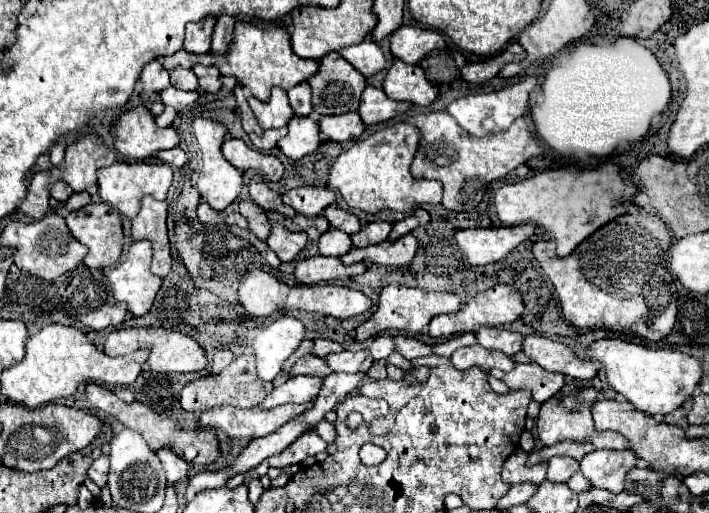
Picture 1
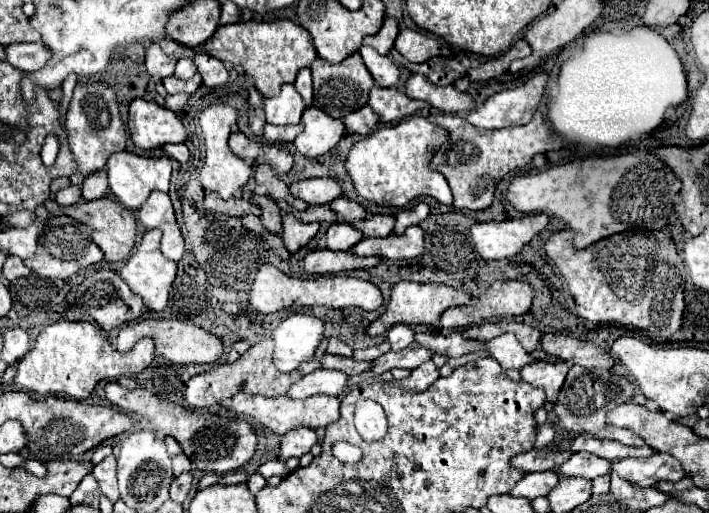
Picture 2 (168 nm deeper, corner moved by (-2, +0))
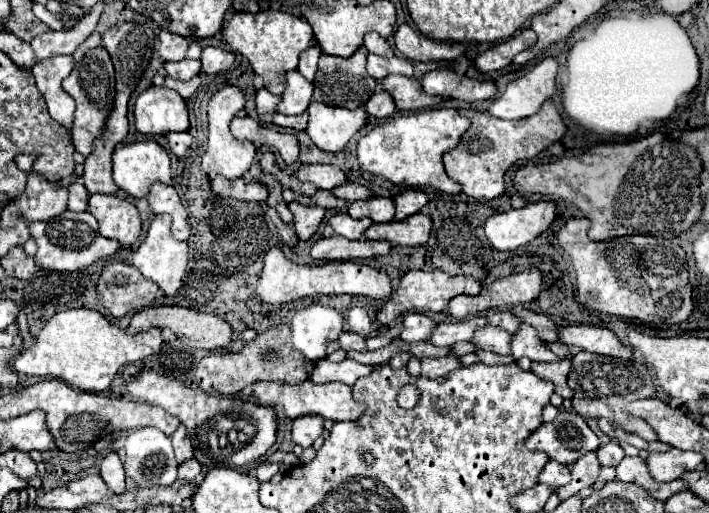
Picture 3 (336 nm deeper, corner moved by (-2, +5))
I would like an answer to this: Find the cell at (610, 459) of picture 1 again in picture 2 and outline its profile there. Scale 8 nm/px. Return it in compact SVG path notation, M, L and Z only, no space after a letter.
M654 453L650 457L626 457L610 465L610 473L618 473L638 487L652 487L656 481L680 481L684 471L680 463L670 459L668 453Z

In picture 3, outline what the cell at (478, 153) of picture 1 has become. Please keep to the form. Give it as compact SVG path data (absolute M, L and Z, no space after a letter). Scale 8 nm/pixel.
M552 100L544 102L544 106L534 116L520 120L500 120L478 110L460 110L460 114L468 116L472 126L464 134L460 146L444 154L444 168L452 180L462 184L462 192L476 200L492 200L502 196L506 192L504 174L516 160L534 158L550 144L560 142L566 134L566 124Z

